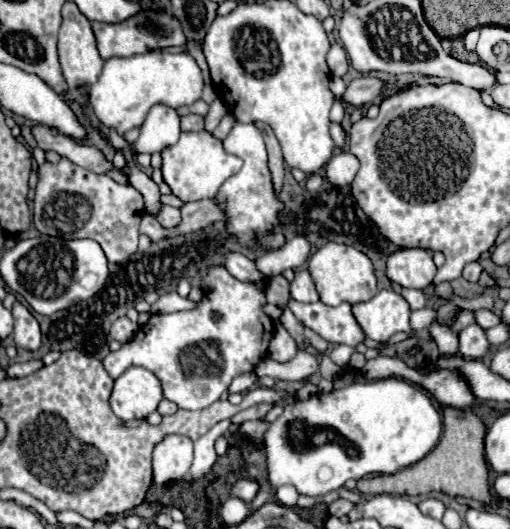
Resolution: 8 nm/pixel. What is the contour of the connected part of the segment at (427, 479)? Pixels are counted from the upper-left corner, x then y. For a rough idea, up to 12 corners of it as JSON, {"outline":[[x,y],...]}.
{"outline":[[440,405],[436,449],[400,473],[364,477],[364,495],[442,491],[490,505],[484,423]]}

